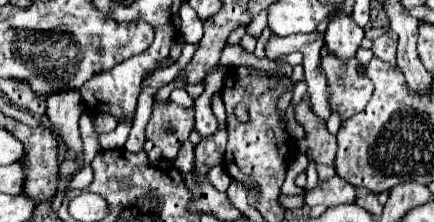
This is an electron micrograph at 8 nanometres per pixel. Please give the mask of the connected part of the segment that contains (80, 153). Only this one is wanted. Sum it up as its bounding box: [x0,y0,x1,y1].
[46,90,84,160]

